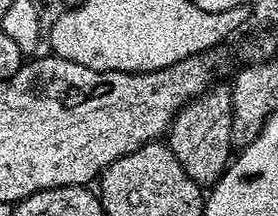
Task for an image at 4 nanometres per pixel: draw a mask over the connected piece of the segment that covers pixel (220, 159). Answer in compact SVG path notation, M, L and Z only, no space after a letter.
M212 85L202 94L184 104L171 122L171 128L165 135L166 145L170 146L177 164L185 168L185 176L196 182L201 188L210 188L221 180L221 176L233 161L233 104L232 87Z

